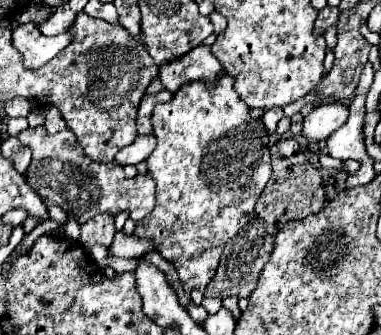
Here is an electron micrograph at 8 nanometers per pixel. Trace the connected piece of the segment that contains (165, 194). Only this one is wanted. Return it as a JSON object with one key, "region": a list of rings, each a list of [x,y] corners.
{"region":[[[224,72],[224,76],[220,76],[220,80],[216,82],[204,82],[204,80],[196,80],[192,84],[184,84],[184,88],[180,88],[180,92],[174,92],[172,100],[166,102],[166,104],[156,104],[156,108],[152,110],[152,128],[154,128],[154,136],[158,140],[154,152],[148,156],[146,164],[148,164],[148,174],[154,178],[156,182],[156,208],[136,224],[136,232],[134,236],[138,238],[150,238],[154,240],[154,246],[156,250],[168,260],[174,264],[174,268],[178,270],[180,274],[180,282],[184,284],[184,290],[186,294],[190,294],[194,288],[206,288],[208,282],[214,278],[216,274],[216,268],[218,268],[218,262],[220,262],[220,254],[226,246],[226,242],[230,238],[234,238],[244,226],[246,222],[250,220],[252,212],[254,212],[254,204],[256,200],[260,198],[268,178],[270,178],[270,142],[268,142],[268,132],[266,132],[266,126],[262,122],[262,118],[252,118],[250,116],[250,108],[244,104],[244,100],[240,100],[240,96],[236,96],[236,90],[234,90],[234,80],[230,74]]]}

